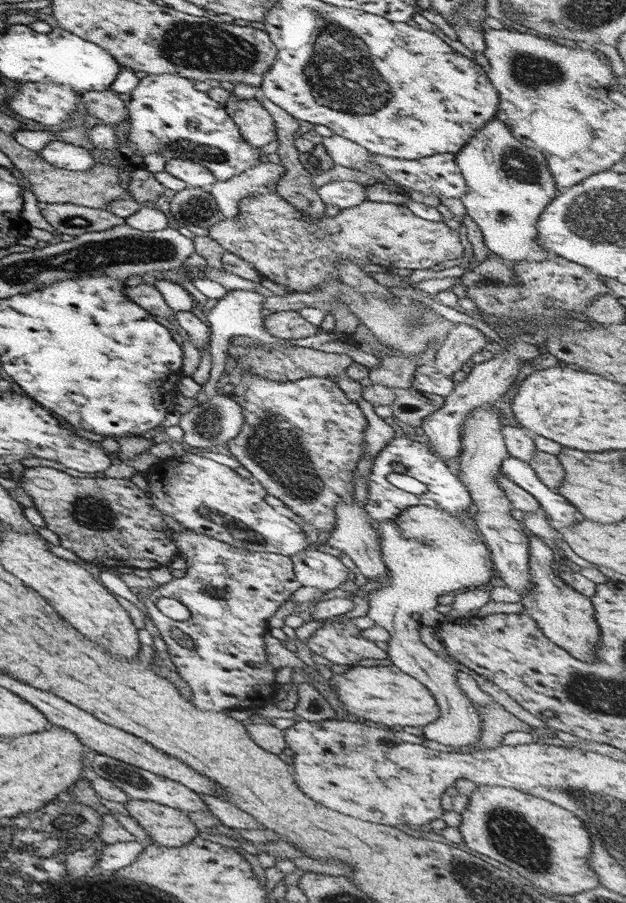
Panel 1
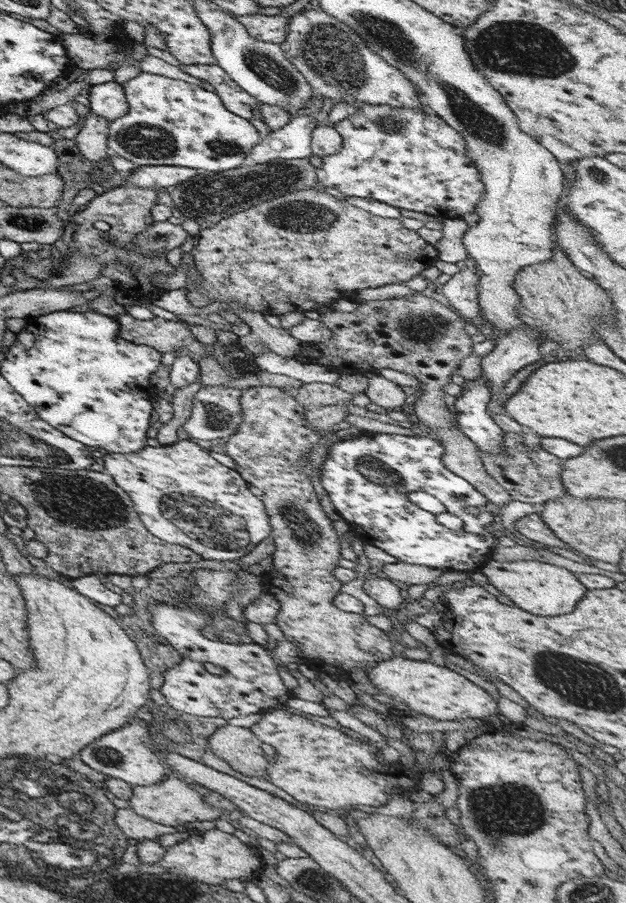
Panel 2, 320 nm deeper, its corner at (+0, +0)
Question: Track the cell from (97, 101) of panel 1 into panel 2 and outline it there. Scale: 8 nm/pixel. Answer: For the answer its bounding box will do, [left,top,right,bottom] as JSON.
[73,111,110,163]

